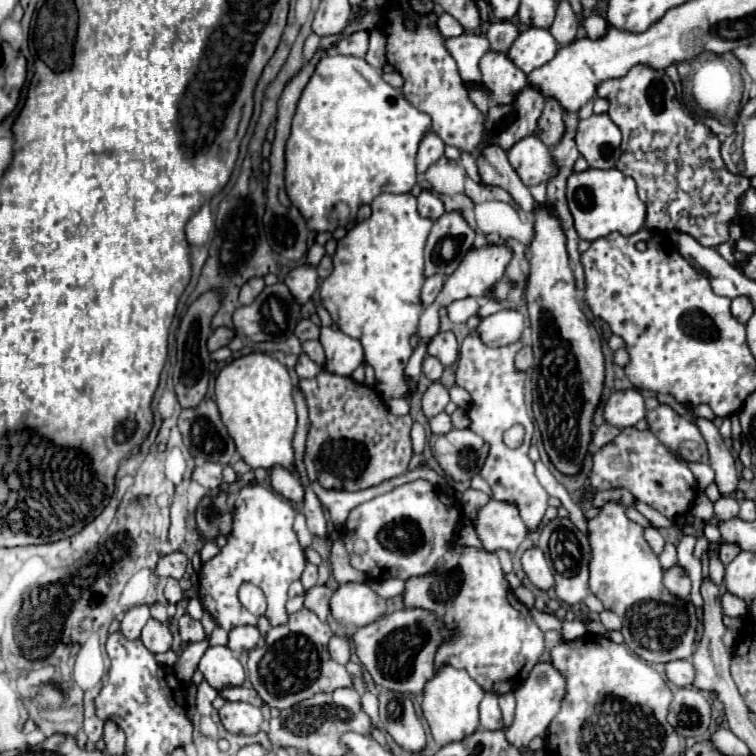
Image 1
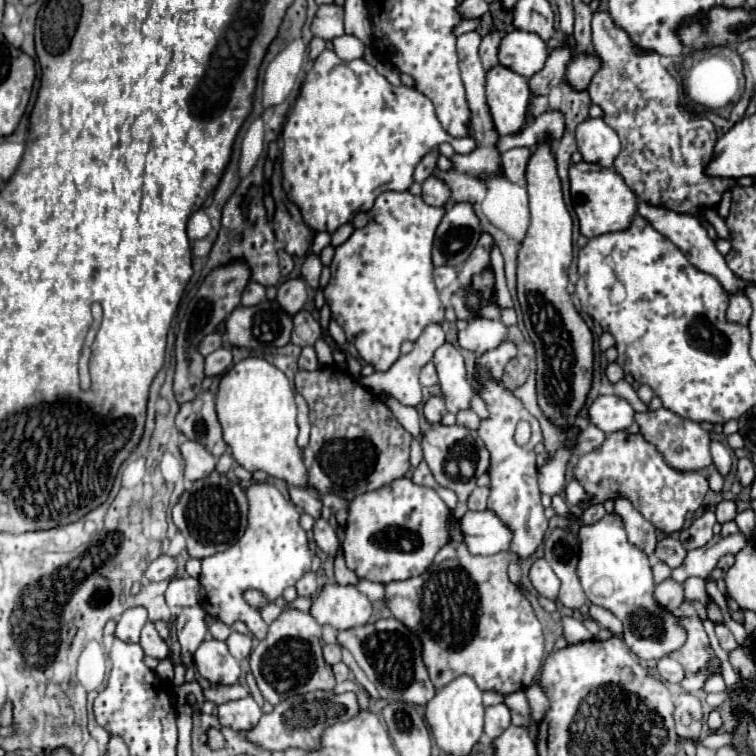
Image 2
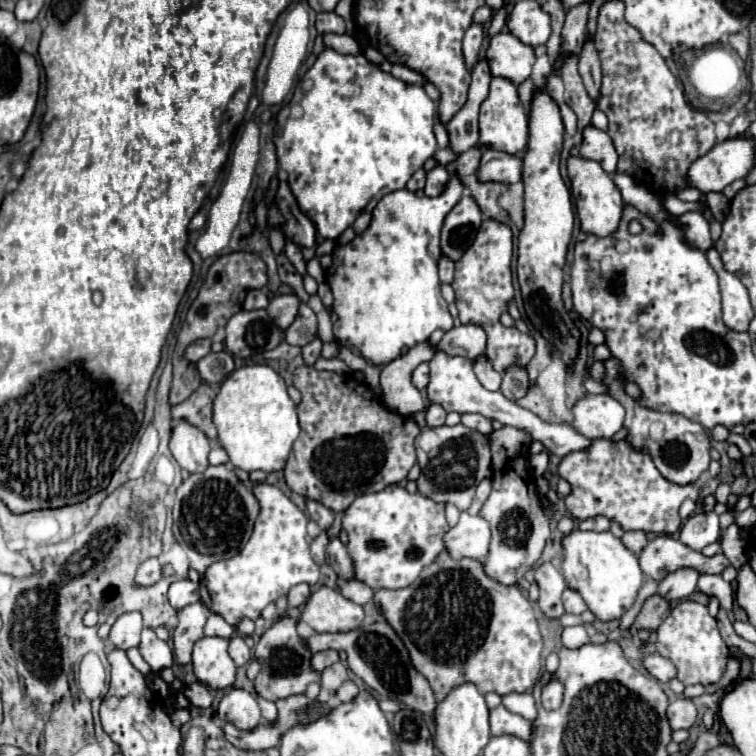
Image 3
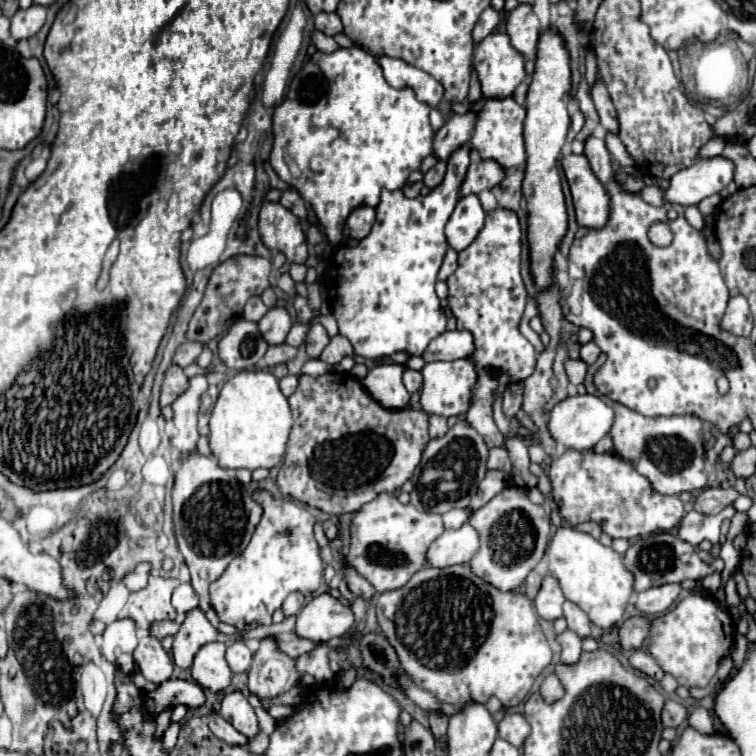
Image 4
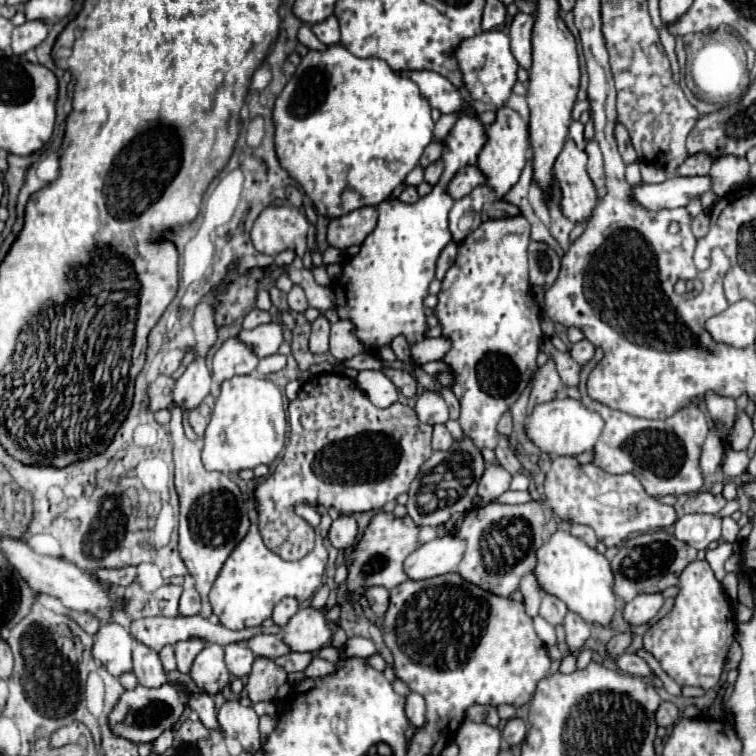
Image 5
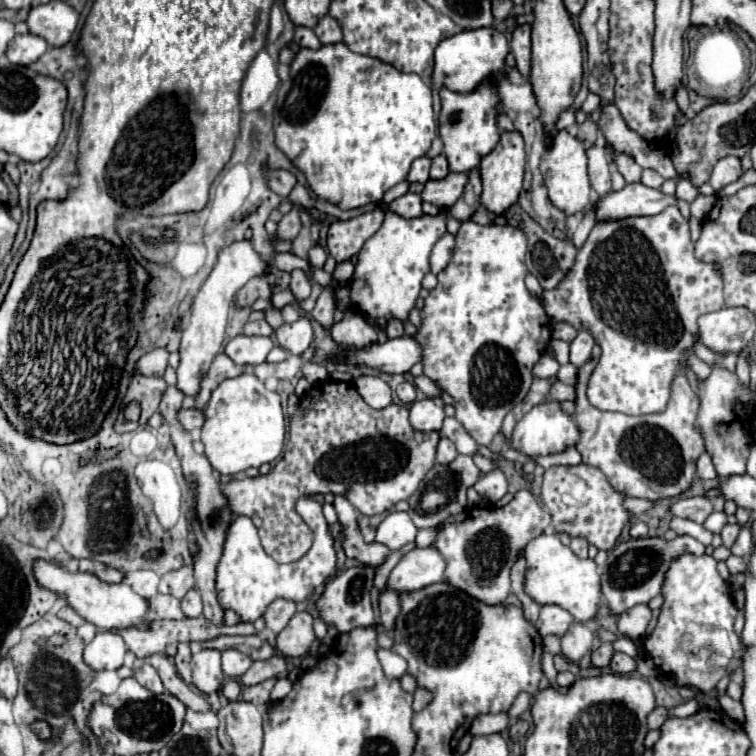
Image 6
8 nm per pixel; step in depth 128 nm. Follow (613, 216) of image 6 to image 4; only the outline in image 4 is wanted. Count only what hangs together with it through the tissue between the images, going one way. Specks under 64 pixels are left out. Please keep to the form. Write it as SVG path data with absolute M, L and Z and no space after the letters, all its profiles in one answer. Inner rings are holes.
M724 156L698 158L690 168L680 170L670 180L670 188L664 190L664 196L672 204L692 206L700 200L720 194L734 178L734 164Z

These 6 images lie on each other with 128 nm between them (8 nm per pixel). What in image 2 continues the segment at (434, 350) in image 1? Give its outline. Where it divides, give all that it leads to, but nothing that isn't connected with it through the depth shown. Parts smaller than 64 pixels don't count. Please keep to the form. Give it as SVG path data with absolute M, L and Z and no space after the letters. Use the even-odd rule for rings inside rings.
M444 342L436 352L432 362L436 364L442 394L446 398L446 410L456 414L460 410L466 410L470 406L470 398L476 394L476 388L468 380L464 358L458 350L458 346Z

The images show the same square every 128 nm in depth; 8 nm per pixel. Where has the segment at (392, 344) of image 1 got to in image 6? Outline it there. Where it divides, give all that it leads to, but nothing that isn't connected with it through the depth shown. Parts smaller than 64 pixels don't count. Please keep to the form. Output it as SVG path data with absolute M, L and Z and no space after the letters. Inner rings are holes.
M484 82L470 94L460 94L443 87L440 90L440 100L438 132L444 142L444 156L448 160L448 168L452 172L472 170L500 140L500 132L496 126L498 86L494 82ZM440 208L436 216L422 214L420 218L402 218L400 214L386 210L384 224L362 246L348 288L352 306L358 308L358 312L364 316L364 320L368 320L368 324L372 324L372 328L382 330L392 318L402 322L408 320L410 310L416 306L422 278L430 272L430 252L438 238L446 232L448 213L446 208Z

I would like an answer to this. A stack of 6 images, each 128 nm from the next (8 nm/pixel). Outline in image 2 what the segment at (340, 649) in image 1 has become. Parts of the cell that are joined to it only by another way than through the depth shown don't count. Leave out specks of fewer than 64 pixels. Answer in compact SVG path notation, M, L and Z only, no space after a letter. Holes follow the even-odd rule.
M326 644L326 646L324 646L324 660L326 660L328 664L338 664L338 662L342 660L342 656L340 656L340 646L336 646L336 644Z

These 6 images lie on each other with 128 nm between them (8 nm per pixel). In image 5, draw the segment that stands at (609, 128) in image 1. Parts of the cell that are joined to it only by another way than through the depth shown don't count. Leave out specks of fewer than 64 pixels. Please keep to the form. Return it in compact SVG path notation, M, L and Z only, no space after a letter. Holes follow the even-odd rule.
M590 140L586 144L586 154L588 154L588 174L590 174L596 190L604 190L604 162L602 162L602 152L600 152L596 140Z

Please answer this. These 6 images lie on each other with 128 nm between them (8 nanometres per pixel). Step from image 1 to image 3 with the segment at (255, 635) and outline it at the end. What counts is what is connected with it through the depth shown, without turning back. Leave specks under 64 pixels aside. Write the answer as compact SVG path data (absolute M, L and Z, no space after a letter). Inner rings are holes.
M232 636L230 638L230 658L236 662L236 666L244 666L250 662L250 648L246 646L242 636Z

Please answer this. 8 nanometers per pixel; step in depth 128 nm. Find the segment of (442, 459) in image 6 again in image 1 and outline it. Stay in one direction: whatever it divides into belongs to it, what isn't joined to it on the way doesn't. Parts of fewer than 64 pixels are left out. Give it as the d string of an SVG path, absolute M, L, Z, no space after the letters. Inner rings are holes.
M432 382L428 386L428 390L424 392L424 396L422 396L422 410L424 410L426 418L430 420L436 414L444 412L444 408L446 408L448 402L450 402L450 396L448 396L448 390L444 388L444 384Z

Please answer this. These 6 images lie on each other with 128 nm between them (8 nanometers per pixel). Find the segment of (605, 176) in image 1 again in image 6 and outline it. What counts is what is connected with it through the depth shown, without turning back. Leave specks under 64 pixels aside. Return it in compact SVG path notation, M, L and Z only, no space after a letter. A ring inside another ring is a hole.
M560 130L552 136L552 144L544 150L540 170L544 174L544 182L548 188L548 198L552 204L566 212L568 216L584 212L590 202L592 202L592 188L588 182L588 172L586 172L586 150L580 140L570 136L566 130Z

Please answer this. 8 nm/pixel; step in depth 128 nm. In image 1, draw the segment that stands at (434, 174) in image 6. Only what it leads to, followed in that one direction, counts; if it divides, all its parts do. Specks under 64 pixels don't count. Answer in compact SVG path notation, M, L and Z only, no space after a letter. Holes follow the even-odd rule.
M422 190L422 194L418 196L418 212L424 218L438 220L444 214L444 206L442 206L442 202L440 202L440 198L436 194Z

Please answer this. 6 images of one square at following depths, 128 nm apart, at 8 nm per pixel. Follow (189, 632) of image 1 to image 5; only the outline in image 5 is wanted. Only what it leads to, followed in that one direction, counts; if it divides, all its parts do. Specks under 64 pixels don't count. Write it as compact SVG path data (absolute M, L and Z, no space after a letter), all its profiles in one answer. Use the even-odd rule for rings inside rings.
M184 640L176 644L176 666L180 672L190 672L190 666L198 652L204 648L204 640Z

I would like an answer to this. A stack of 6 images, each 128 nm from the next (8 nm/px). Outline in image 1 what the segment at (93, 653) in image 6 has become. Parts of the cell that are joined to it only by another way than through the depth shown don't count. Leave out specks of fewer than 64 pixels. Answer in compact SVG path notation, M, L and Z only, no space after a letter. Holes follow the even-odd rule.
M134 606L134 608L126 610L126 614L124 614L122 622L120 622L120 632L122 632L128 640L136 640L148 620L150 620L150 610L148 610L148 606Z

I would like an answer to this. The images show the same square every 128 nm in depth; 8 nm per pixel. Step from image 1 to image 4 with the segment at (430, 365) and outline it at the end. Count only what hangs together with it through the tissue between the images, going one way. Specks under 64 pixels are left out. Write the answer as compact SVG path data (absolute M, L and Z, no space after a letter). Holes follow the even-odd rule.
M408 370L404 374L404 386L410 394L414 394L422 386L422 372L420 370Z

